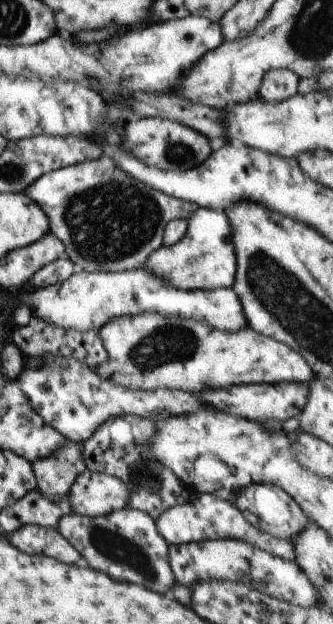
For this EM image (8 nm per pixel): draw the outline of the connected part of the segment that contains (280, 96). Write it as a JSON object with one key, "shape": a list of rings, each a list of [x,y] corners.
{"shape":[[[290,69],[269,70],[262,79],[258,96],[271,103],[281,102],[297,94],[301,78]]]}

